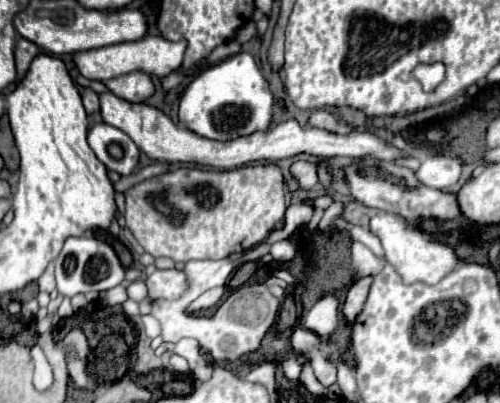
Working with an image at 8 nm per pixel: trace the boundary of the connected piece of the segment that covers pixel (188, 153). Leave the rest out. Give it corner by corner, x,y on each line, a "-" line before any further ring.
100,93
100,115
102,115
104,123
124,131
136,143
136,147
154,161
198,163
198,165
218,167
224,171
242,167
252,161
274,163
278,159
286,159
286,157
294,157
294,155
302,155
302,153
312,155
312,157
326,157
326,159
330,159
330,157
352,157
352,159
374,157
374,159
382,159
382,161
398,161
408,155
406,151
394,147
392,143
388,143
386,139
382,139
370,131
354,129
348,135
340,135
340,133
330,133
330,131
316,129
316,127
302,127
296,119
288,119
266,131
258,131
254,135
238,137
232,141
214,141
214,139
200,137
200,135
192,133
190,129
180,129
178,125
172,123
172,119
168,115
164,115
162,111
158,111
146,103
126,103
124,99
118,99
110,93

